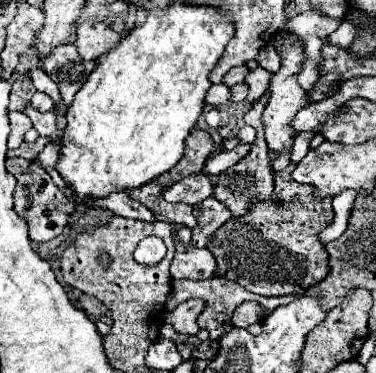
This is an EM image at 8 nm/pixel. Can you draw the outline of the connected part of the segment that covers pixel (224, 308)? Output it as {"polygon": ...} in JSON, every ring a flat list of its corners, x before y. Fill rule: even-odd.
{"polygon":[[212,277,212,279,202,279,202,281,188,281,188,279,180,279,180,281,174,281,172,283,172,293,166,301,166,309,172,311,178,303,190,299,190,297,200,297,200,299,206,299,206,309,204,313,198,317,198,325,202,329,208,329,210,331,210,339,220,339,220,335,226,335,230,329,232,329,232,311,236,309,238,303,242,301,256,301,264,307,264,315,268,315,272,309,276,309,276,305,286,305,290,303,294,297,292,295,286,295,286,297,260,297,260,295,252,295,248,293,244,287,236,287,236,283,230,283,230,281,224,281,220,277]]}

